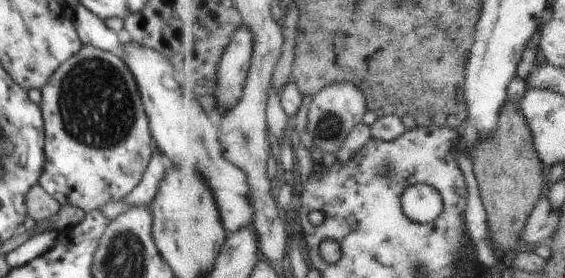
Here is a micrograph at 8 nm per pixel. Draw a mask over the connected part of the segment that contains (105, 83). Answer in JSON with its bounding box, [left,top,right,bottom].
[39,45,155,214]

